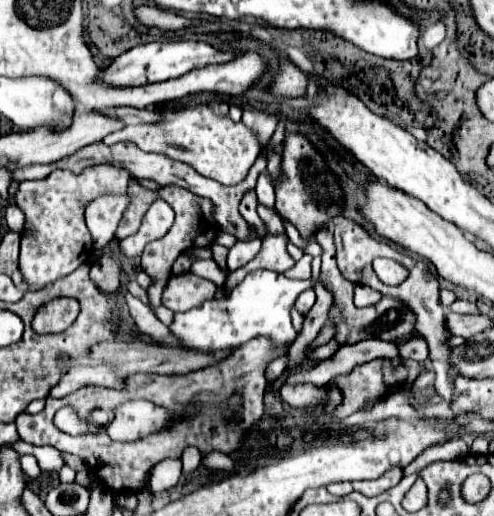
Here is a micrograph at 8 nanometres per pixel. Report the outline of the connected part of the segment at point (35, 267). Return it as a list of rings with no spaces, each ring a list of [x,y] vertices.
[[[90,166],[82,174],[56,170],[44,180],[24,180],[16,194],[16,204],[24,212],[20,242],[20,272],[30,290],[38,290],[70,272],[92,256],[92,238],[84,224],[84,210],[92,198],[102,194],[122,195],[134,176],[116,166]]]

